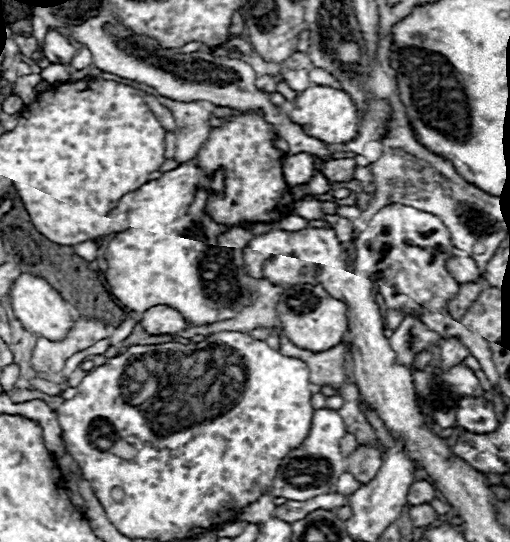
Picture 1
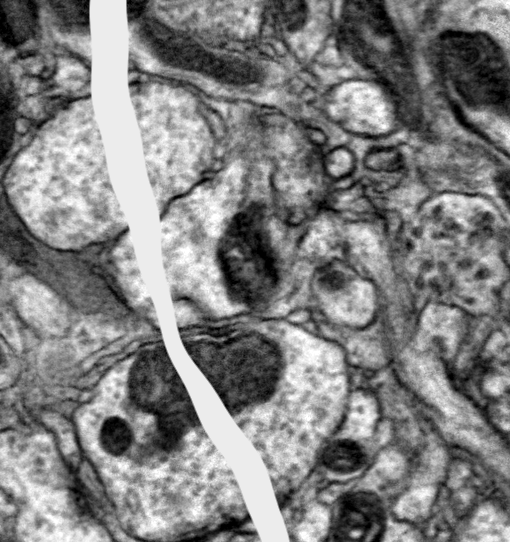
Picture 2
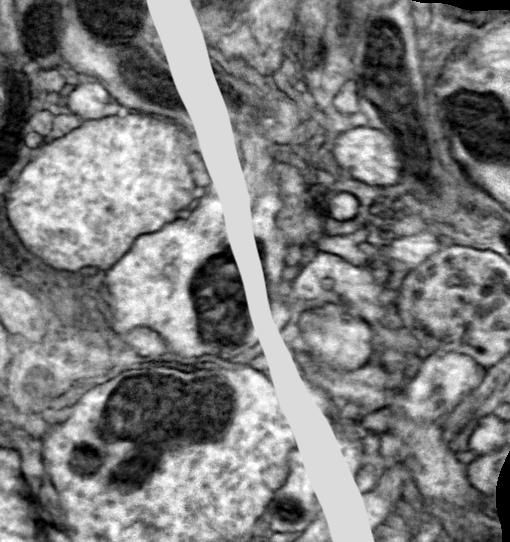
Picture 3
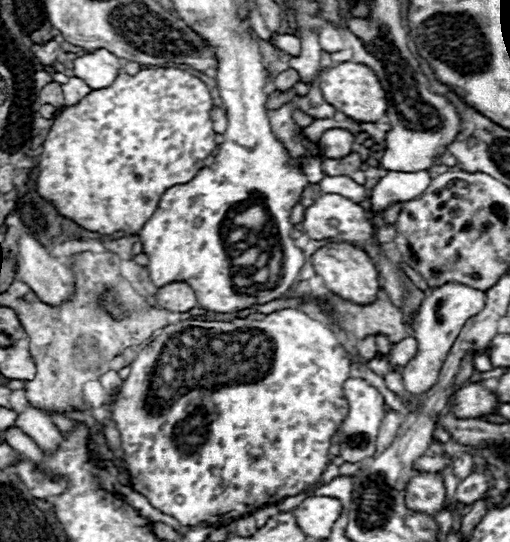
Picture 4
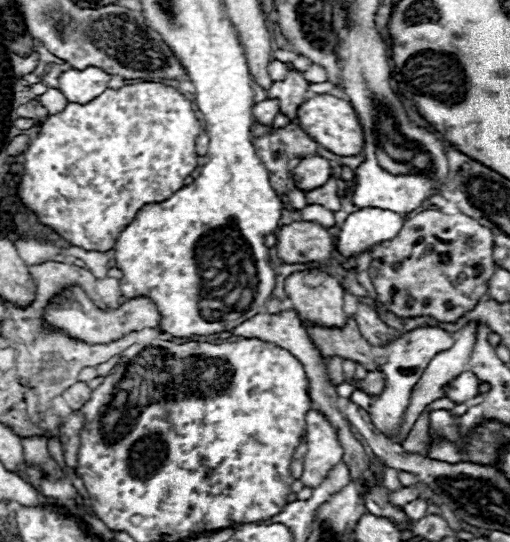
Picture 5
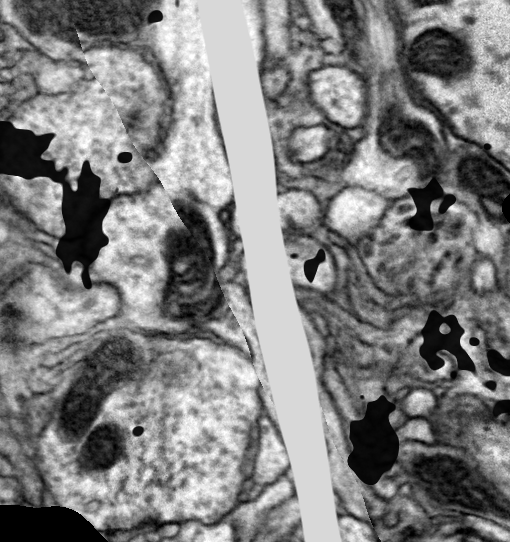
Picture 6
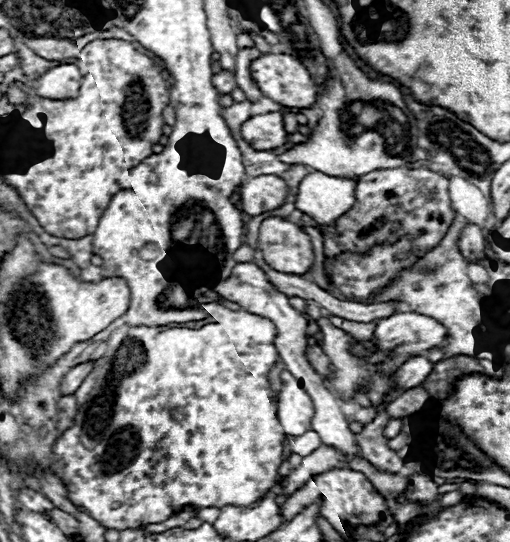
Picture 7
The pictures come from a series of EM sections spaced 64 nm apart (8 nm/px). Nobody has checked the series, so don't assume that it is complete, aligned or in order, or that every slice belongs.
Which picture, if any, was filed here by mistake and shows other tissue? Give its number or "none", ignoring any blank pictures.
none

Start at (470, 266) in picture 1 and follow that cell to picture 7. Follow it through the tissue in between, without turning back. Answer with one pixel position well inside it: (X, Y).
(471, 241)

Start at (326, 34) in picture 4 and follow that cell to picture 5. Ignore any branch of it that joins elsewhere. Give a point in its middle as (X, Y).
(315, 74)

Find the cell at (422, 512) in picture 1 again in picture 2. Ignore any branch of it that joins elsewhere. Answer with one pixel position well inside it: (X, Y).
(463, 498)

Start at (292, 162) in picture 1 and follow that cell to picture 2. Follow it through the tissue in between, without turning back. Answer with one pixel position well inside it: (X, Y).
(340, 163)

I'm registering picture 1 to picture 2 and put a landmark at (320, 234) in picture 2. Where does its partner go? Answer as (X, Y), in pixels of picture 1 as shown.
(269, 240)

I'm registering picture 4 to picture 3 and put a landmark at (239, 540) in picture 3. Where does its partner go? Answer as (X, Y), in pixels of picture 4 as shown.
(308, 478)

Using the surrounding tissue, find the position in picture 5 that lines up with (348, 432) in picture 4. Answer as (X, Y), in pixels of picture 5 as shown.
(308, 461)

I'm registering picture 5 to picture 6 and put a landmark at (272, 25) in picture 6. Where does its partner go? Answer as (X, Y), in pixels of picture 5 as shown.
(257, 59)

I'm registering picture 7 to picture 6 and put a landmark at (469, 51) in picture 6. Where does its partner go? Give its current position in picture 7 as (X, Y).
(418, 18)

